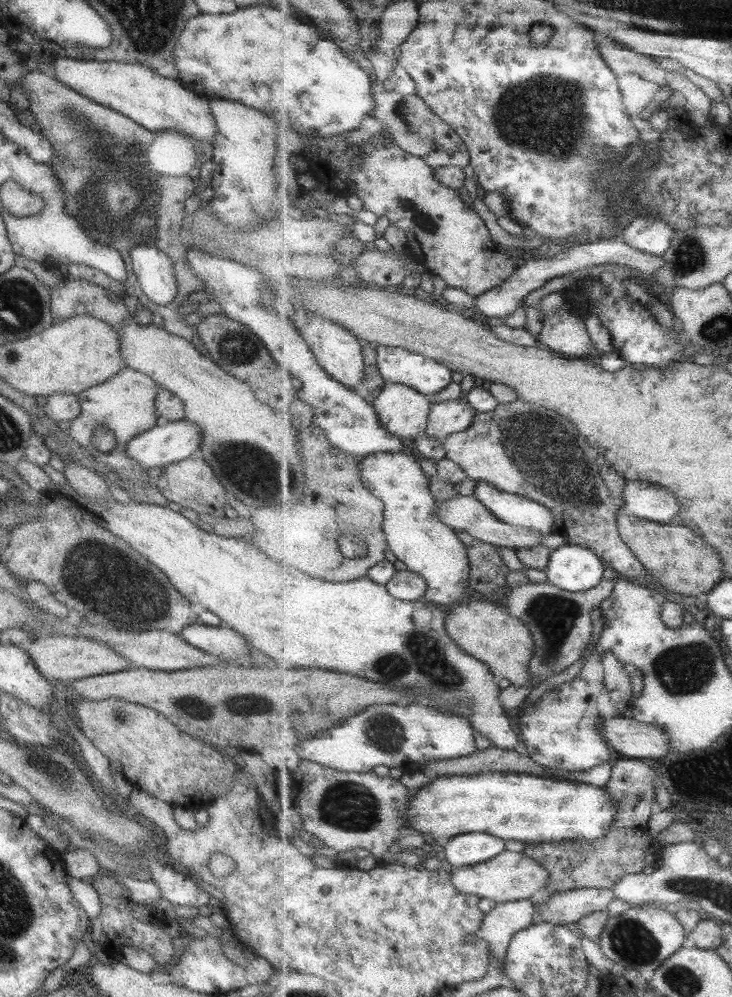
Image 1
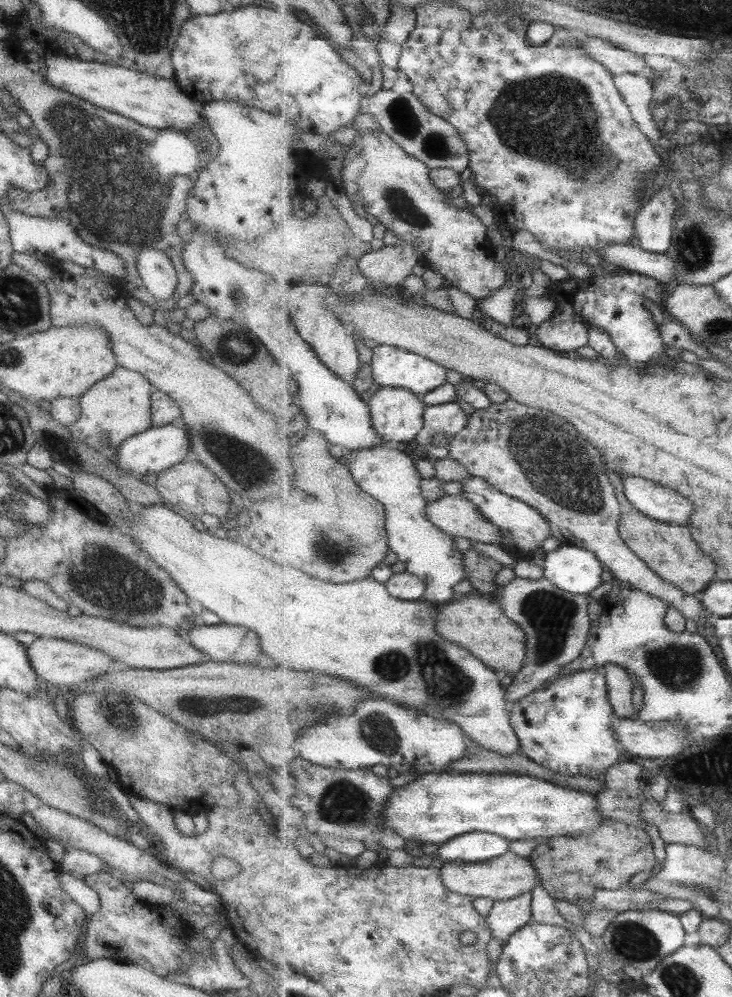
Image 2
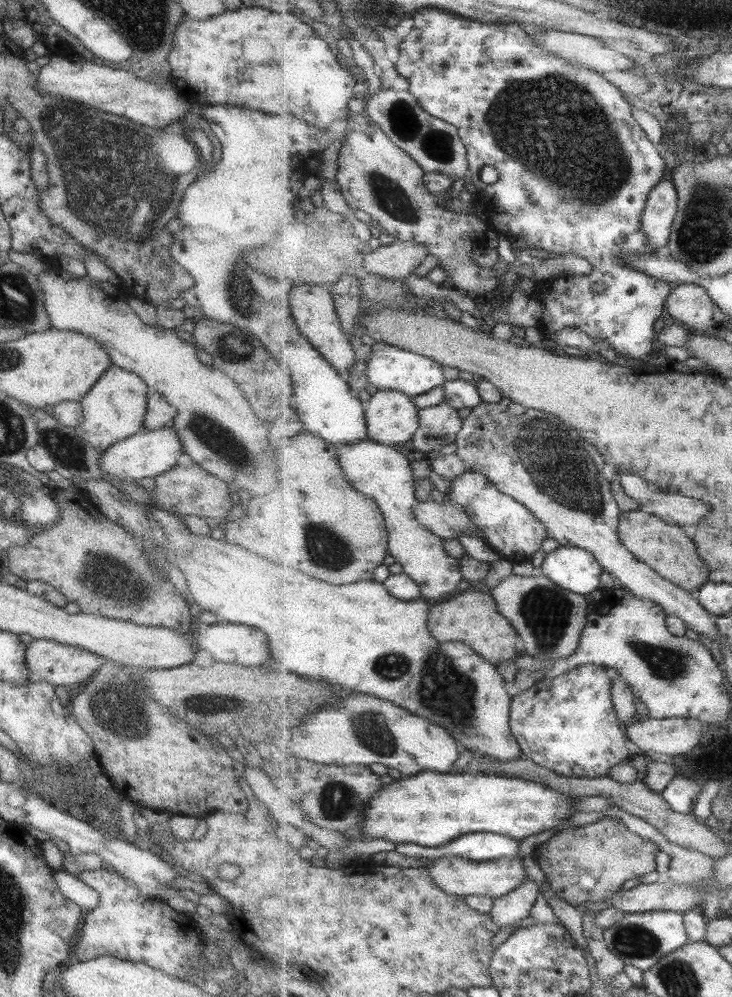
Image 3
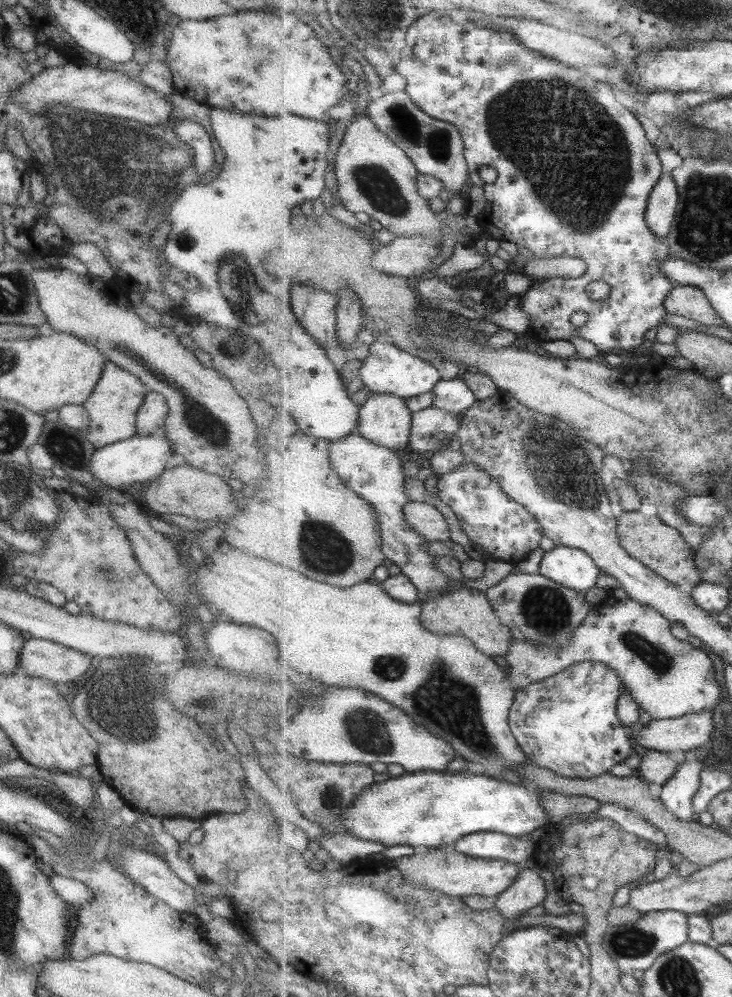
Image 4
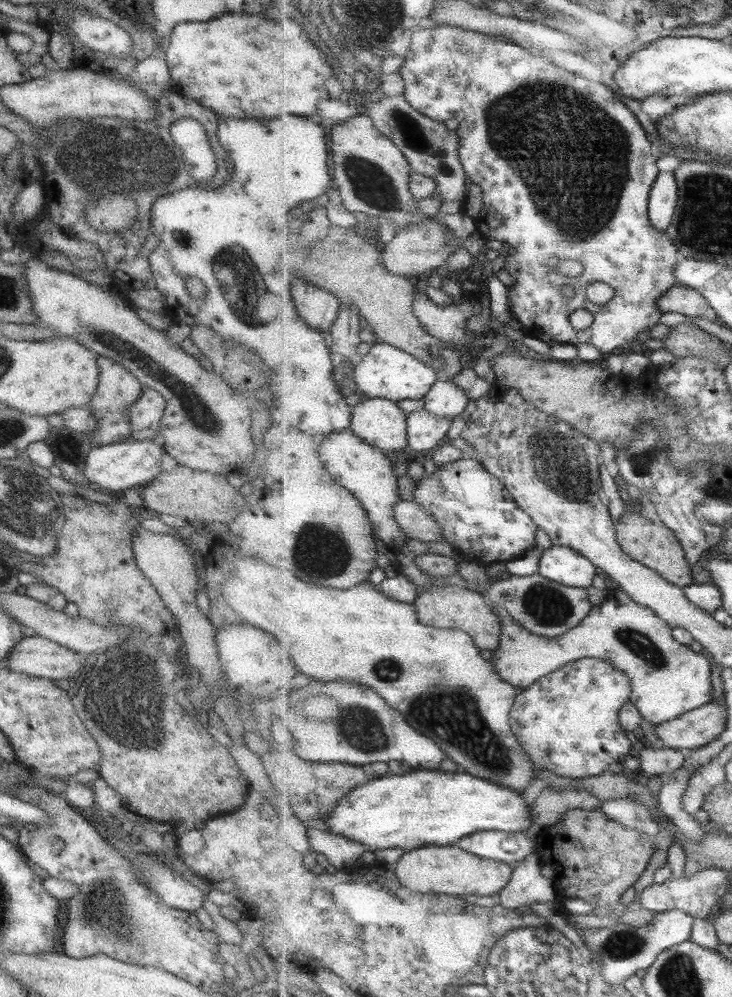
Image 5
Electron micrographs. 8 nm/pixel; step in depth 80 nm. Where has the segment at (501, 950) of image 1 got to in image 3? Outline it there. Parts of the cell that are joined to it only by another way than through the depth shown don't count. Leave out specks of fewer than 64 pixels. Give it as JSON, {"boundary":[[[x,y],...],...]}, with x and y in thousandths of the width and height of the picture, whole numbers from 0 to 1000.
{"boundary":[[[723,879],[720,885],[714,885],[714,889],[709,889],[704,895],[673,903],[671,921],[684,931],[701,929],[704,925],[725,920],[736,900],[739,900],[739,891]]]}

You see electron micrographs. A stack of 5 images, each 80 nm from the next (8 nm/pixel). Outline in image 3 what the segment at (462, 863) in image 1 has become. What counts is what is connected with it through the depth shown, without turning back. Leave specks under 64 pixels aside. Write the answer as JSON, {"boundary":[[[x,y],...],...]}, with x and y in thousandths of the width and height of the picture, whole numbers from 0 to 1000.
{"boundary":[[[643,836],[623,841],[613,847],[583,851],[563,845],[542,847],[540,854],[557,860],[596,862],[608,858],[631,859],[650,864],[704,861],[710,859],[712,844],[676,836]]]}

